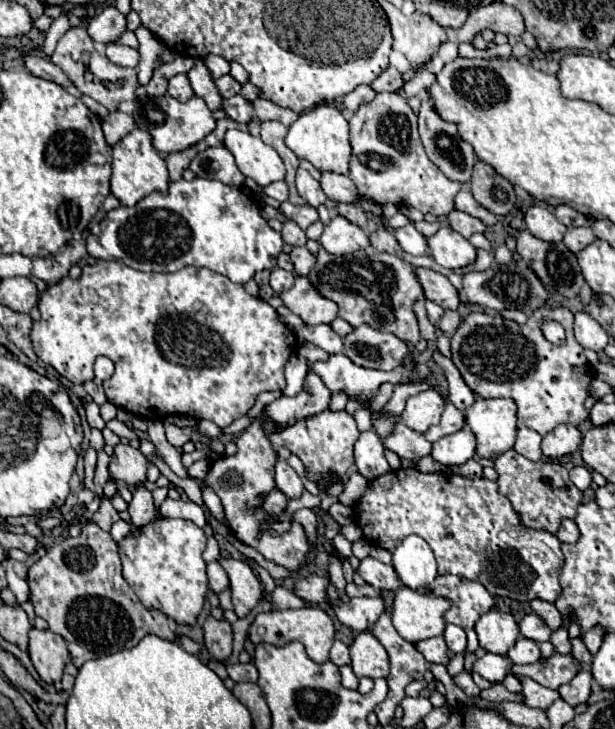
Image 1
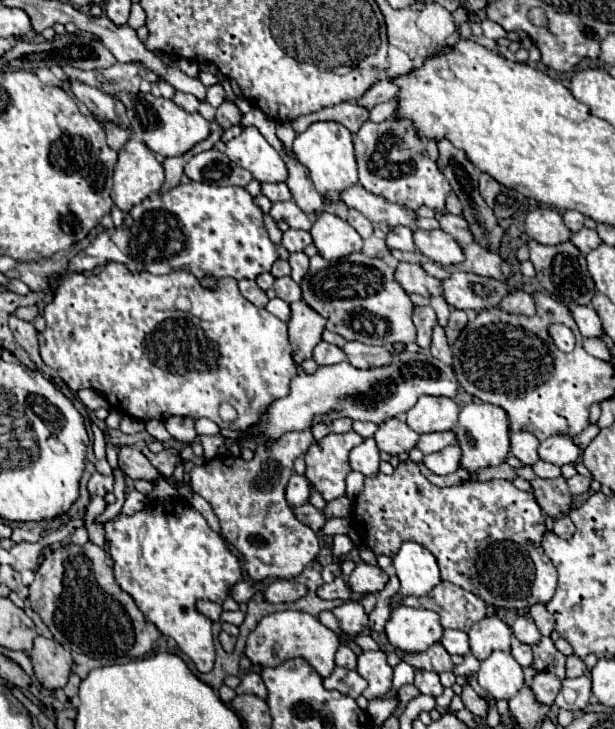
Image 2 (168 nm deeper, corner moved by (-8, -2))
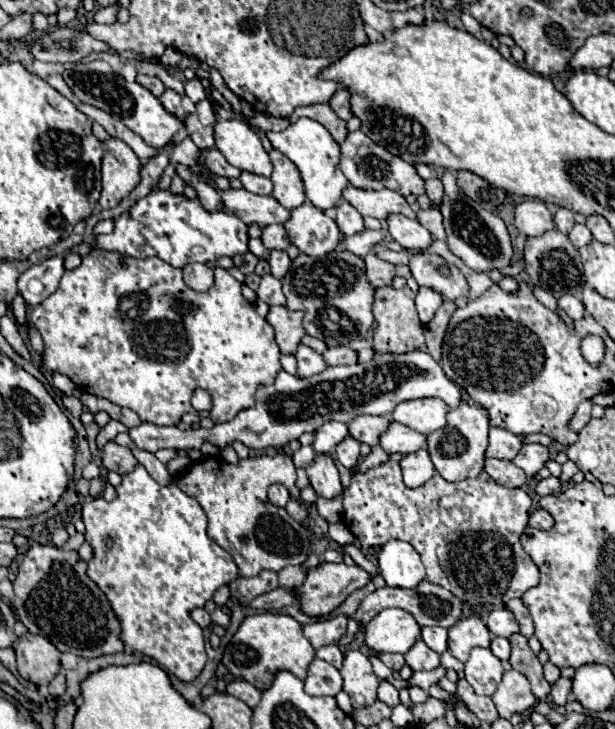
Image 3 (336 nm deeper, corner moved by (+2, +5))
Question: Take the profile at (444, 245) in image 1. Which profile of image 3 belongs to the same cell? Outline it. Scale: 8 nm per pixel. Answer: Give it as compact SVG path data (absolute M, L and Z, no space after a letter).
M402 214L388 216L388 232L402 248L412 250L412 252L426 250L432 244L430 232L426 232L426 228L418 224L418 220L410 220Z

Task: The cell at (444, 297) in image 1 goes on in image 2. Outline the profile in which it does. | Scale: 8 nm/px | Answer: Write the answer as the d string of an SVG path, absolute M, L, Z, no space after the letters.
M398 263L394 269L394 279L406 293L418 293L422 297L440 295L440 279L430 277L420 265Z

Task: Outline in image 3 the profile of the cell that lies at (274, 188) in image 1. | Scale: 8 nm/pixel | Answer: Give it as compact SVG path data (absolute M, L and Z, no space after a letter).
M242 172L240 182L252 194L272 194L272 184L264 176L258 176L258 174L252 174L252 172Z

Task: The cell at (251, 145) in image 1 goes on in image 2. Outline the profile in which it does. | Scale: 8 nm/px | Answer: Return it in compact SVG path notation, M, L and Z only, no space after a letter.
M246 127L238 137L226 143L226 155L248 169L260 183L286 181L288 169L282 157L270 147L256 127Z

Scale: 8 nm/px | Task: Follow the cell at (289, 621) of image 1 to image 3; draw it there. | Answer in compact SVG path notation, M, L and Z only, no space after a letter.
M260 612L246 616L238 628L238 632L232 636L230 646L226 646L222 662L228 666L230 674L236 678L244 678L252 682L256 688L266 690L270 688L274 674L280 670L290 670L300 680L306 680L306 668L316 658L316 650L306 640L304 628L298 620L294 620L288 614L278 612Z

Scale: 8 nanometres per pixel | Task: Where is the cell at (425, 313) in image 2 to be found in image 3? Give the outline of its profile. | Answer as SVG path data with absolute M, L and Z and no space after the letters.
M392 286L376 288L374 318L376 328L368 338L374 340L376 352L410 352L424 346L424 324L418 320L414 306L414 292L408 286L402 290L394 290Z

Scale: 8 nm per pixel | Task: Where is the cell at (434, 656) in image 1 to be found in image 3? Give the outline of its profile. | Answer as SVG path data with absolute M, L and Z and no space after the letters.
M418 640L406 654L406 664L416 672L416 670L434 670L440 664L440 654L428 648L422 640Z

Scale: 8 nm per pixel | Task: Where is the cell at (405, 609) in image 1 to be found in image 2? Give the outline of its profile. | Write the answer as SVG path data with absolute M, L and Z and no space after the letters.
M396 607L386 623L386 637L394 649L406 651L406 653L422 653L430 645L438 643L444 629L440 627L440 617L434 611L428 609L412 609L412 607Z

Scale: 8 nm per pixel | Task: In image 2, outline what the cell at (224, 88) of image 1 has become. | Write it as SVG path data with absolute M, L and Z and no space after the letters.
M212 85L212 87L206 89L204 103L212 105L212 107L218 107L222 101L224 101L224 89L222 89L222 85Z

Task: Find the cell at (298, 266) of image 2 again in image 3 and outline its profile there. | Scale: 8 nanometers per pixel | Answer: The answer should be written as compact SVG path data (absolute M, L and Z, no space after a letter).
M270 250L268 262L270 262L272 274L274 274L276 278L284 278L284 274L288 272L288 268L290 268L290 264L292 264L290 256L288 256L284 250Z

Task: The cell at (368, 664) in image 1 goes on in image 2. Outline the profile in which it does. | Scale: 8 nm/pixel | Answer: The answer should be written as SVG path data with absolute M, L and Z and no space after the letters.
M364 651L358 657L358 675L368 681L368 687L362 691L362 695L372 699L388 699L388 693L392 689L392 667L386 663L384 651Z

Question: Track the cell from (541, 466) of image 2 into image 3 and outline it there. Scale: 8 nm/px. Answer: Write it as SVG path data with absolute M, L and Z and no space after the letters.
M486 458L486 466L484 470L502 486L508 486L508 488L520 488L526 484L528 476L518 468L514 466L510 460L494 460L494 458Z

